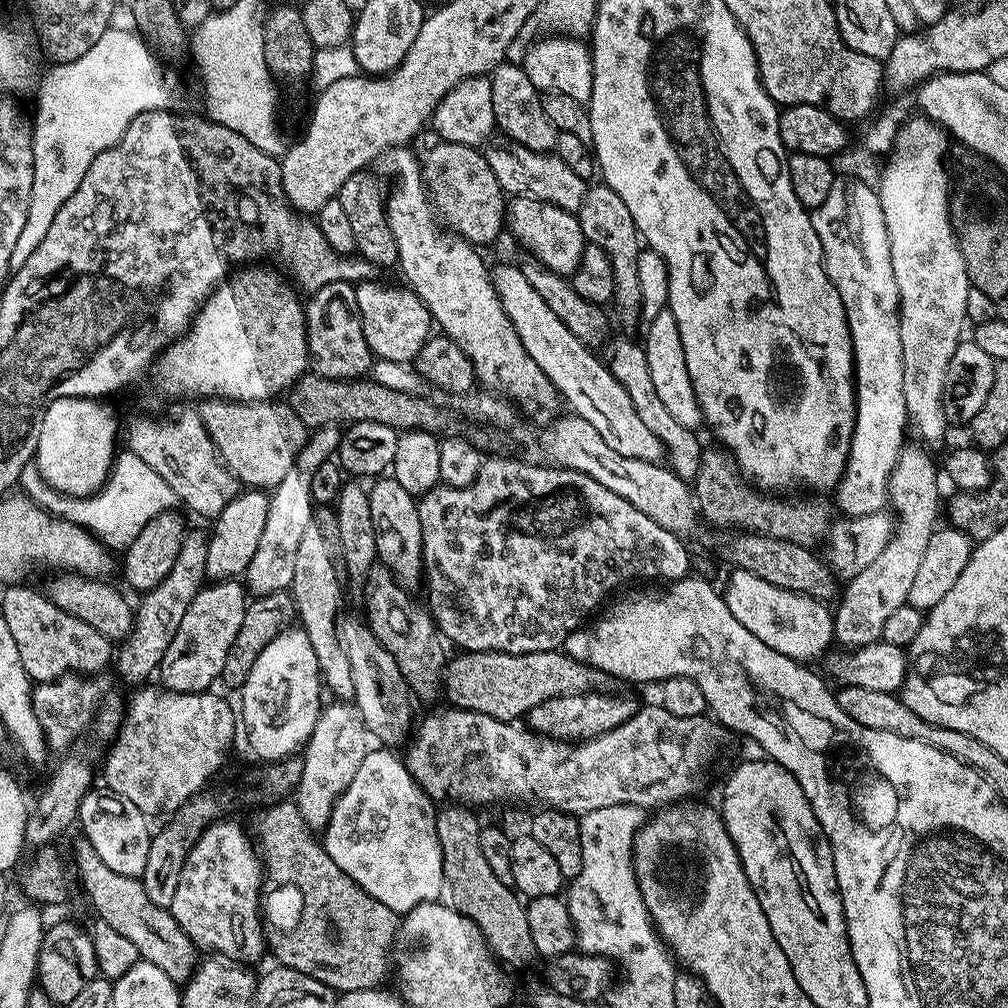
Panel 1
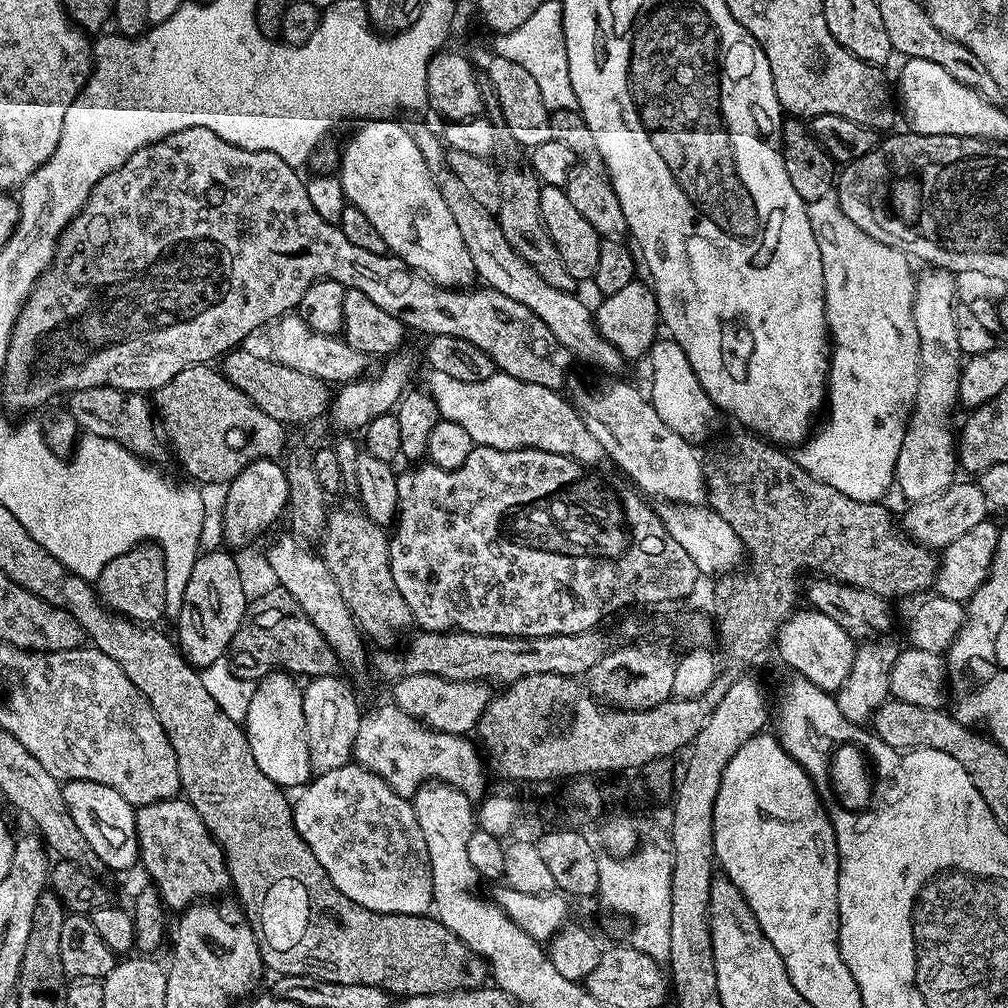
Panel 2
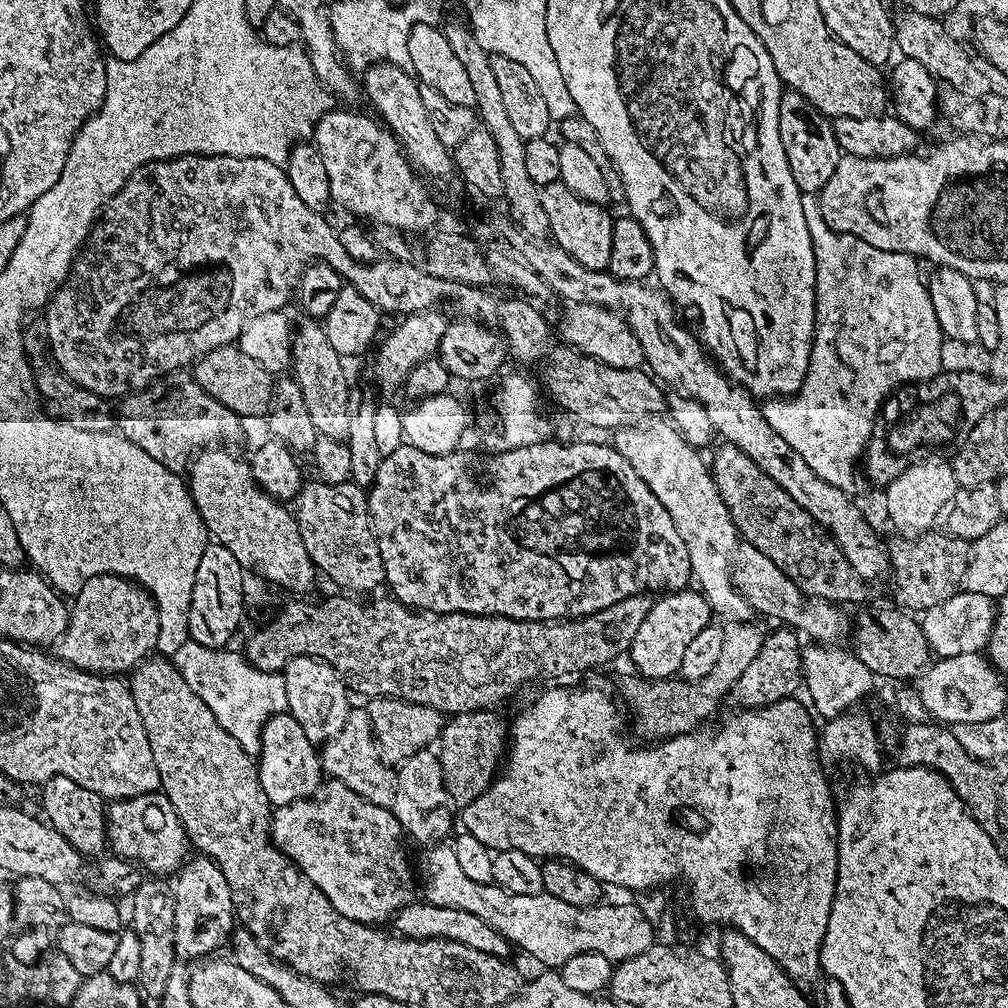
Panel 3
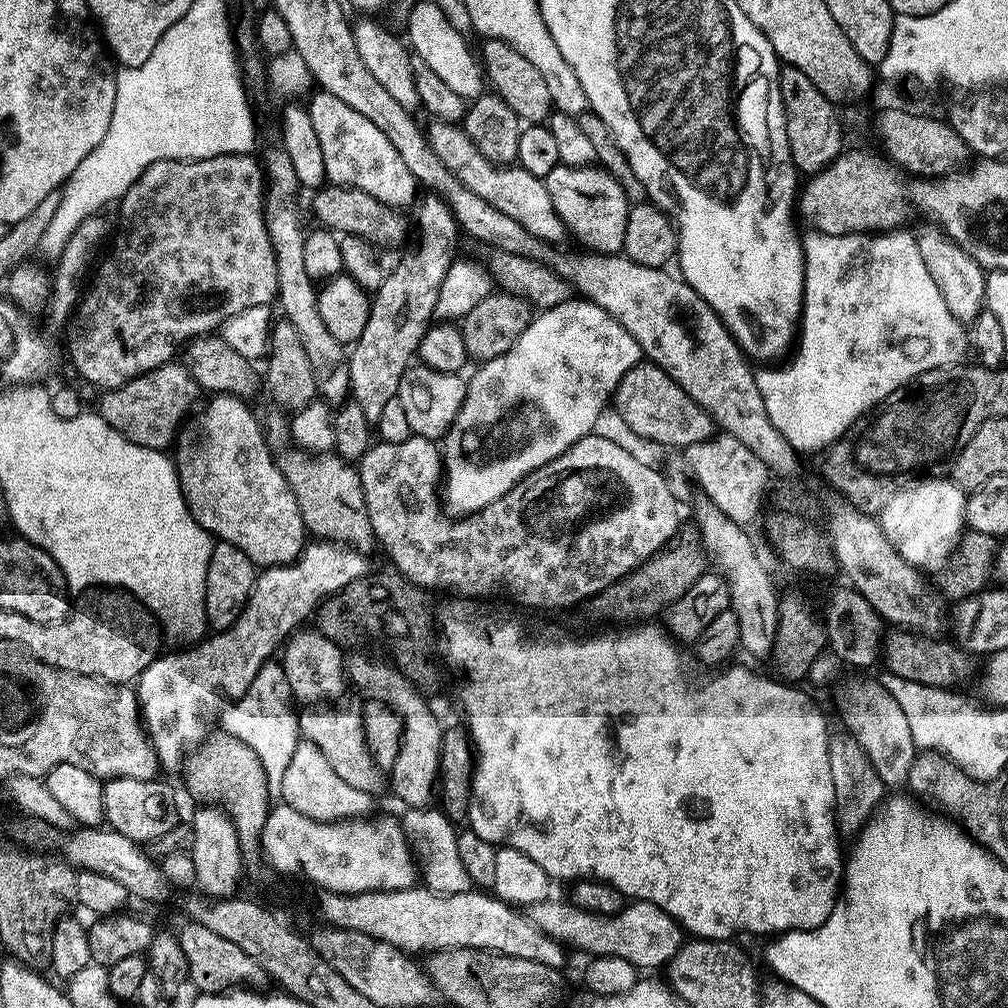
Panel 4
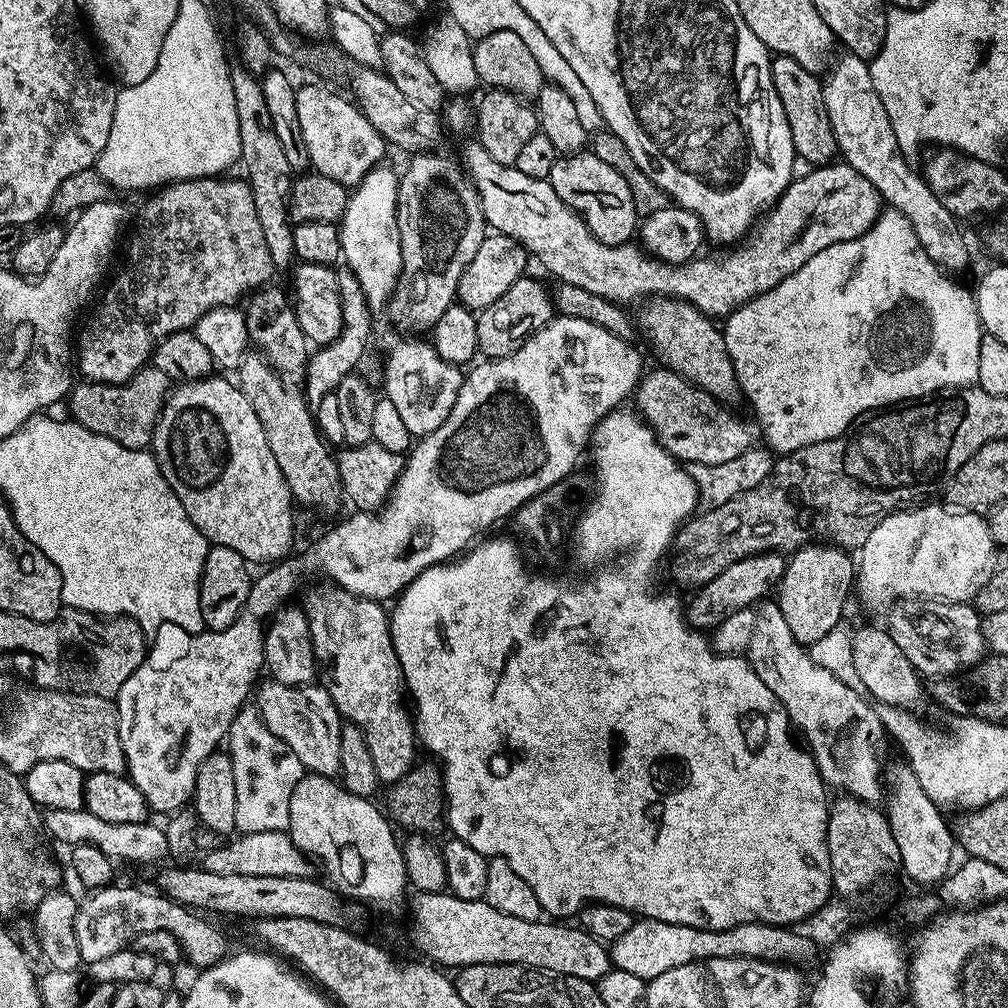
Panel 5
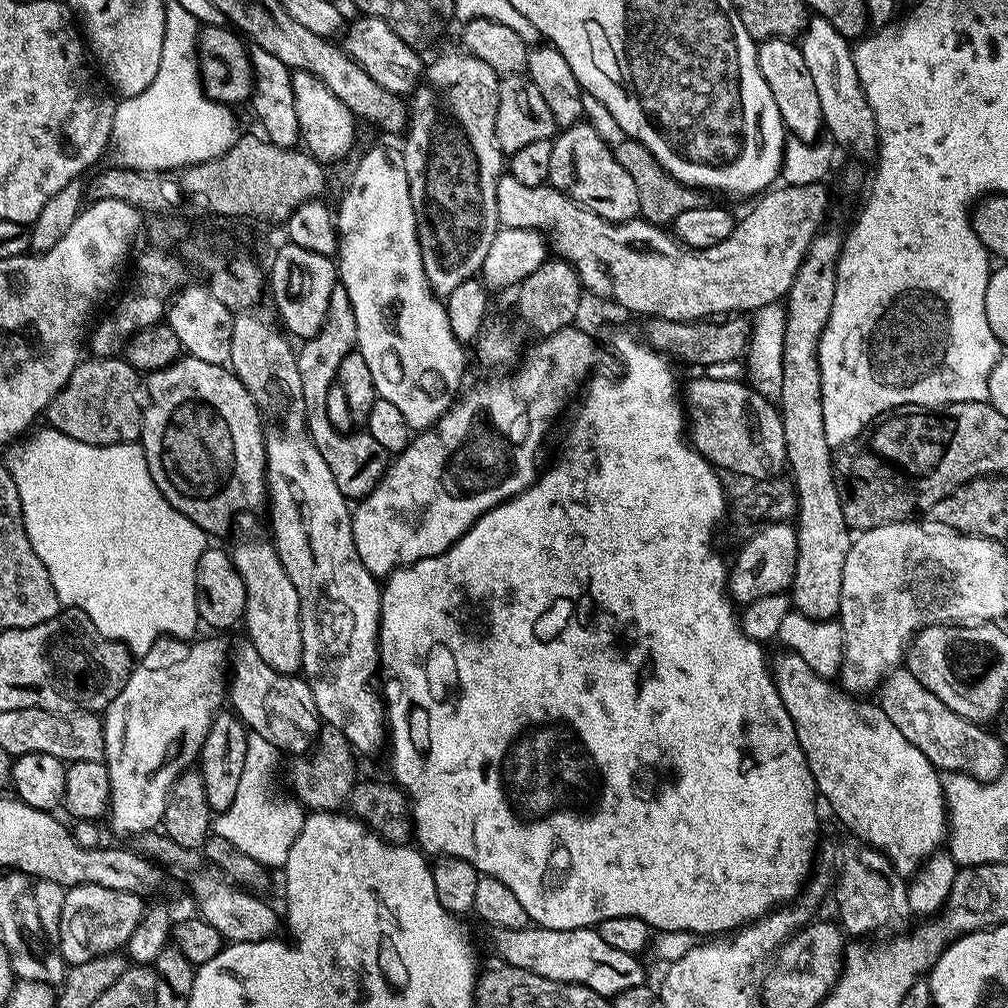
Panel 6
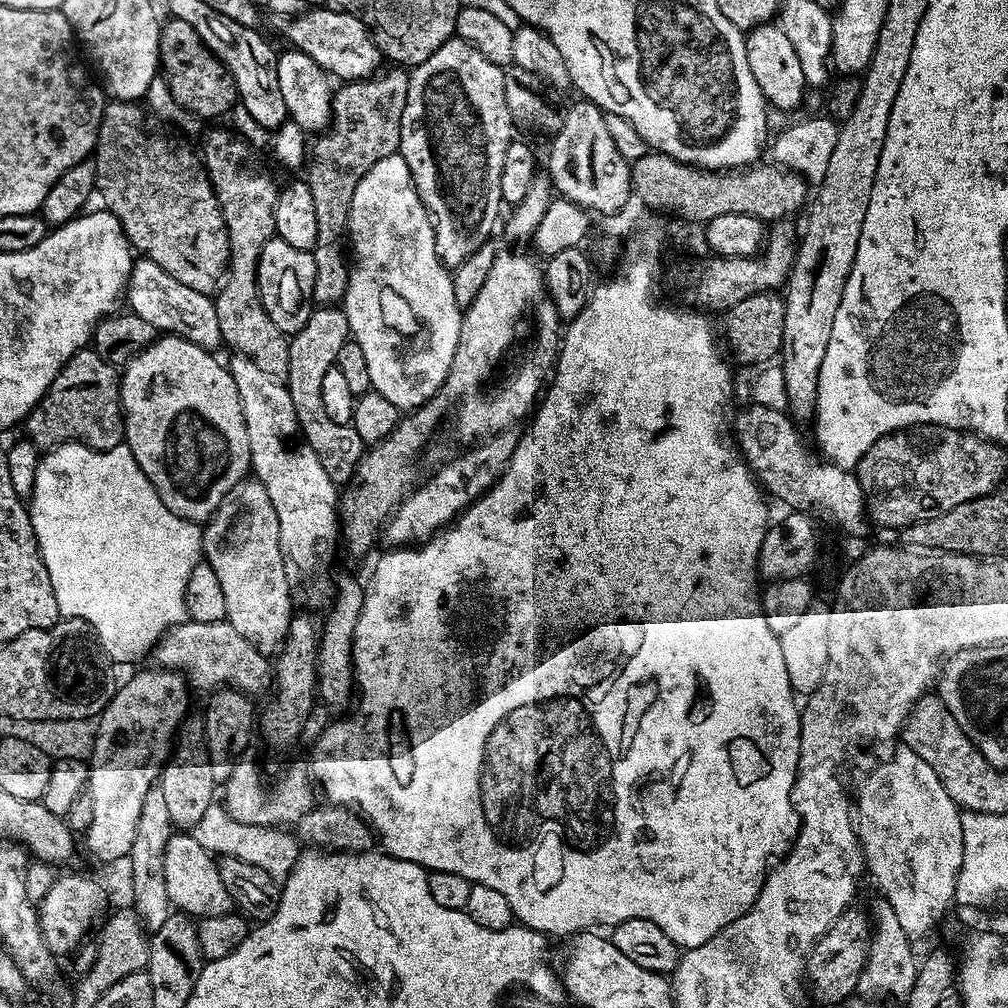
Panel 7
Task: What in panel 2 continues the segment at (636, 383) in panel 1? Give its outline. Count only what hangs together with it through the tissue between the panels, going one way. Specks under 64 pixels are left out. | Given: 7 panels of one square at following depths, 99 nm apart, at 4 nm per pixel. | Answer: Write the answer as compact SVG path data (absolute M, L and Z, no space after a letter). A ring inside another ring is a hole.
M424 136L417 146L418 150L422 150L422 158L431 170L434 182L440 187L442 198L446 198L446 206L450 206L450 214L454 214L454 222L458 222L462 242L466 242L466 250L470 250L470 258L474 258L477 277L487 287L506 294L506 298L514 298L514 302L522 302L526 310L538 314L538 318L542 318L558 342L568 348L577 361L585 360L606 372L616 372L620 367L625 367L622 353L597 330L593 309L587 308L576 292L563 292L538 278L536 271L518 255L514 246L506 242L506 234L502 234L502 226L494 212L486 206L480 206L455 176L449 157L444 157L446 148L441 137Z

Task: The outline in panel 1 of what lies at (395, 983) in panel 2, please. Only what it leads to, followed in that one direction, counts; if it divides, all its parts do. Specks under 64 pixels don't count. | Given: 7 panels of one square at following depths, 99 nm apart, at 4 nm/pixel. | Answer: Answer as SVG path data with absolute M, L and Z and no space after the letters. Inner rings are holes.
M323 843L317 846L316 856L308 856L308 852L296 852L296 856L300 856L296 864L300 864L303 869L300 878L306 882L305 908L299 929L288 932L273 931L267 935L266 944L277 959L275 961L281 967L293 968L336 989L340 994L381 987L388 976L388 963L391 965L394 960L394 945L402 924L401 917L394 910L390 910L390 906L382 906L378 898L370 898L366 890L359 888L345 872L338 870L338 866L334 866L334 858L326 854Z

